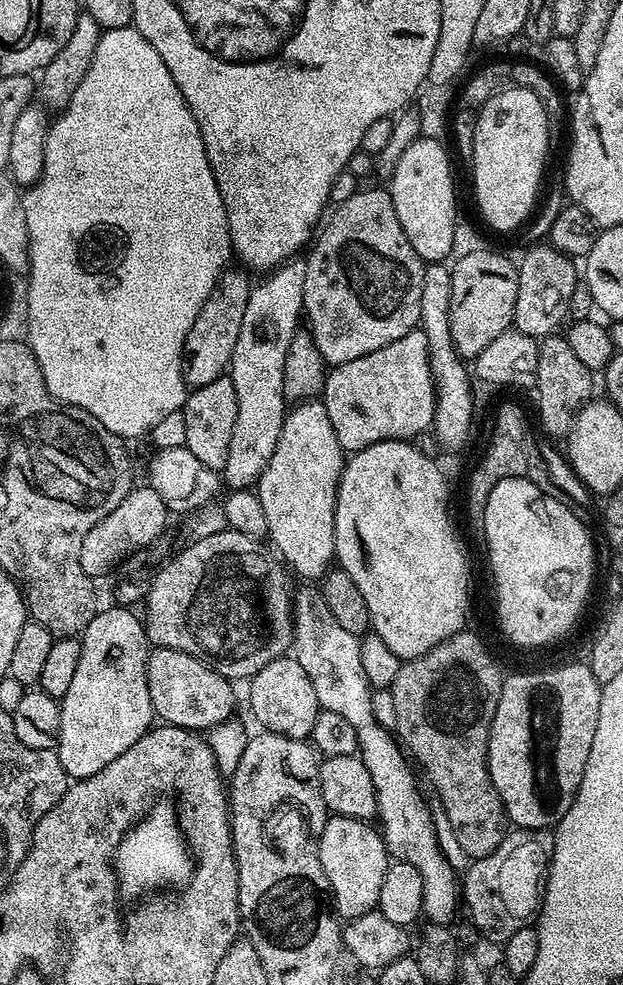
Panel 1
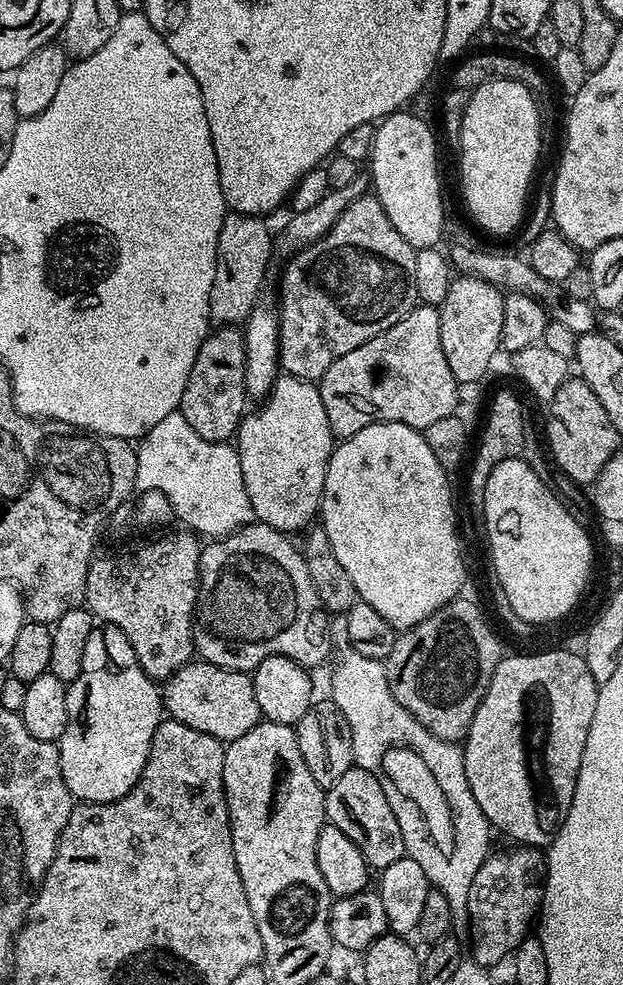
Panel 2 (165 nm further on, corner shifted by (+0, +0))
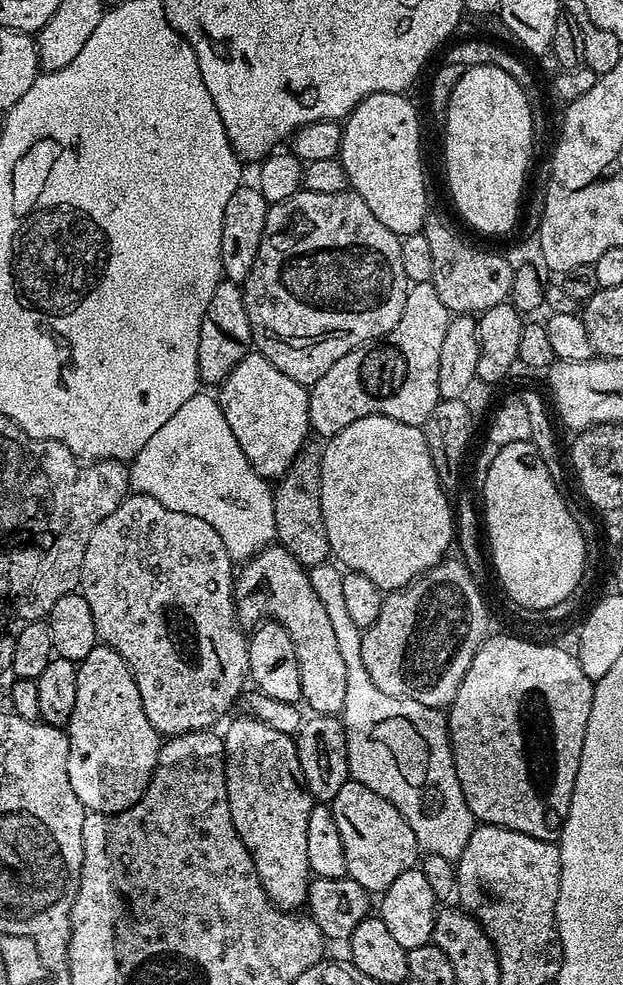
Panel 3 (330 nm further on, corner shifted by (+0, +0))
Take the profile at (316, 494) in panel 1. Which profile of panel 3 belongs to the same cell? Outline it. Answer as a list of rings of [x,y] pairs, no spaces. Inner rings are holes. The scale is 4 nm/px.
[[[259,354],[244,356],[242,362],[238,362],[238,366],[234,366],[232,373],[219,385],[218,399],[226,414],[226,422],[230,422],[230,430],[234,430],[234,438],[238,438],[238,446],[242,446],[242,454],[246,454],[256,473],[269,482],[283,477],[297,456],[305,451],[307,444],[304,443],[310,437],[308,393],[309,389],[305,385],[294,382],[294,378],[286,378],[278,366]]]

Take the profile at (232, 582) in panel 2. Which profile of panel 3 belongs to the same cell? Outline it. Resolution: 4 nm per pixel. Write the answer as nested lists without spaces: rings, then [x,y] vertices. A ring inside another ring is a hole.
[[[273,542],[239,565],[232,582],[232,601],[241,629],[252,630],[261,622],[273,620],[287,630],[298,654],[311,711],[318,716],[339,717],[346,702],[346,661],[338,651],[334,626],[326,618],[326,606],[322,606],[314,590],[309,569],[297,562],[294,554]]]

